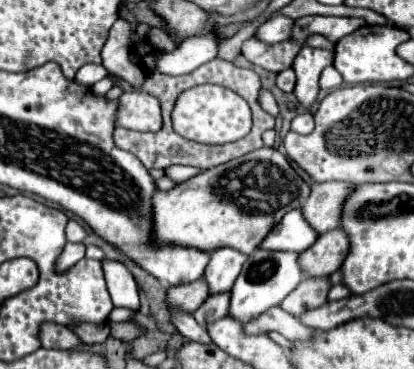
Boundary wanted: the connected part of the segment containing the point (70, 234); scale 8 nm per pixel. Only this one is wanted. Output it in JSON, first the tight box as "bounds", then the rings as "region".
{"bounds":[66,220,86,242],"region":[[[70,220],[68,226],[66,226],[66,240],[68,240],[68,242],[82,242],[84,238],[86,238],[84,226],[80,226],[78,222]]]}

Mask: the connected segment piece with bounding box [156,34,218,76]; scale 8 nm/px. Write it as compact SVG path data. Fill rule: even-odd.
M202 36L202 38L188 38L184 40L178 50L170 54L160 54L156 60L156 70L168 76L180 76L196 70L208 60L214 60L218 54L218 46L214 38Z

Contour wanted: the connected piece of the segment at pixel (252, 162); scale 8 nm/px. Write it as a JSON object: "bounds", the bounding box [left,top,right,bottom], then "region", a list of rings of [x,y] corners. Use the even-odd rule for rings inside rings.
{"bounds":[154,148,310,256],"region":[[[260,148],[244,158],[214,166],[178,184],[168,192],[154,194],[154,242],[192,246],[210,252],[220,246],[250,256],[282,216],[308,200],[310,186],[296,174],[276,148]]]}

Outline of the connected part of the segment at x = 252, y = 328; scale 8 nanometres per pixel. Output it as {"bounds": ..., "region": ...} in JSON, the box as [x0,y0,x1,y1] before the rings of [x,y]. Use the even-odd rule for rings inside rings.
{"bounds":[244,306,316,340],"region":[[[274,306],[272,310],[266,310],[264,314],[260,314],[260,318],[252,318],[252,322],[248,322],[244,326],[246,334],[262,334],[262,332],[280,332],[282,336],[286,336],[288,340],[308,340],[316,330],[306,328],[298,322],[298,318],[294,318],[292,314],[284,312],[280,306]]]}

